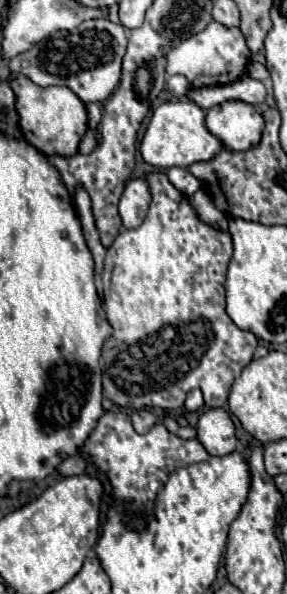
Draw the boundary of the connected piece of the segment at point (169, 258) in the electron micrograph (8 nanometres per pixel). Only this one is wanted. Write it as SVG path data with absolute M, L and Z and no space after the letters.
M151 173L147 175L149 181L149 189L151 189L151 205L149 205L149 213L145 217L145 221L137 227L137 229L125 229L117 235L117 239L113 241L113 245L107 249L107 257L105 257L105 271L103 271L103 307L107 313L107 321L113 327L111 337L105 341L103 345L103 391L107 393L107 397L119 405L119 407L133 407L133 409L141 409L141 407L161 407L161 409L177 409L183 407L185 395L191 389L201 389L203 391L203 399L207 407L223 407L227 397L229 397L229 389L235 377L239 377L241 369L251 363L255 347L259 345L259 339L251 333L251 331L243 331L239 329L231 317L225 311L225 275L227 275L227 263L231 261L231 235L229 231L221 231L215 229L213 225L205 223L199 219L193 203L189 201L187 195L183 195L179 189L175 189L171 185L171 181L167 179L165 173Z

